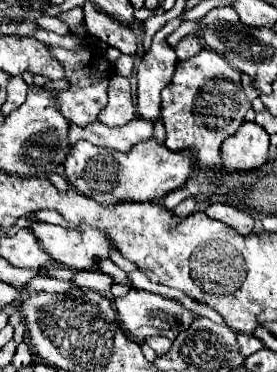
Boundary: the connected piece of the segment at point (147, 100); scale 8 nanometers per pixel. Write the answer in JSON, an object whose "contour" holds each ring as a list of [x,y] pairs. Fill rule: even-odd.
{"contour":[[[171,19],[161,31],[155,33],[151,51],[143,55],[137,67],[137,111],[143,119],[155,119],[161,111],[161,91],[173,79],[177,55],[167,43],[167,35],[181,25],[179,19]]]}

